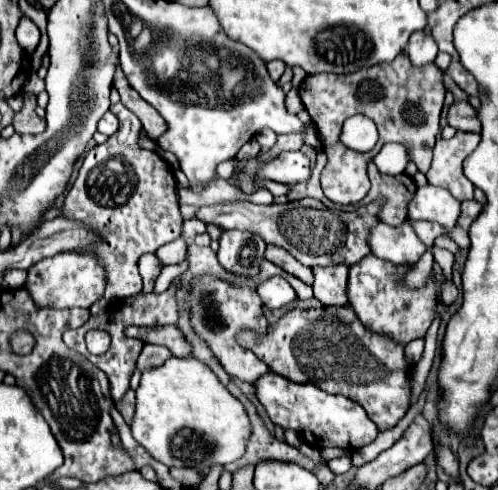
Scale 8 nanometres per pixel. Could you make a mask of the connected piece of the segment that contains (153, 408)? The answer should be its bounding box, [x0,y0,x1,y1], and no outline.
[130,356,252,472]

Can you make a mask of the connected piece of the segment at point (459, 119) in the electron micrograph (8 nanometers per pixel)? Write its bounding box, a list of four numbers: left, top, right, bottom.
[448,102,480,132]

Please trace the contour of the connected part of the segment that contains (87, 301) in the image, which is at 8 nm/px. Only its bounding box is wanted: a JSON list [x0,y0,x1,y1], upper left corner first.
[24,252,106,308]

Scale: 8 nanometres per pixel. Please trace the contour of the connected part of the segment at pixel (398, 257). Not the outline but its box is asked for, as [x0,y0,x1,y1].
[368,222,426,266]

